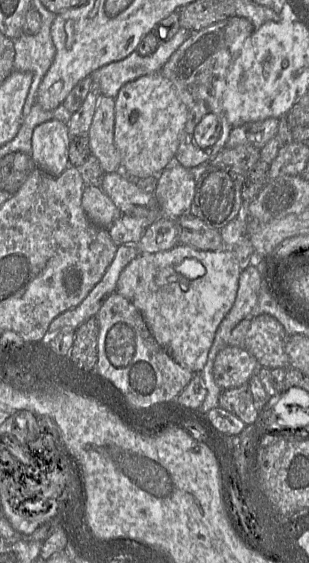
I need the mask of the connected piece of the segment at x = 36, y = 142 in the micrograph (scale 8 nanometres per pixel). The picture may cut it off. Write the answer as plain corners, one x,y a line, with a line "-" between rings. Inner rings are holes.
50,120
38,125
32,135
31,157
35,166
48,175
61,175
69,166
69,141
67,124

